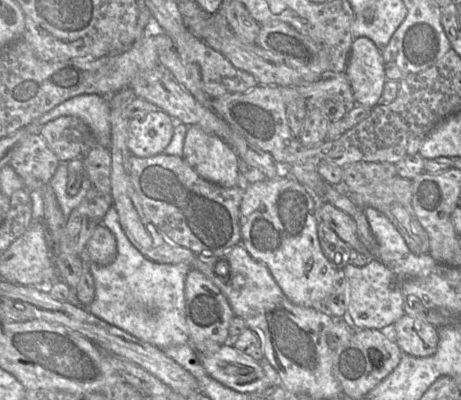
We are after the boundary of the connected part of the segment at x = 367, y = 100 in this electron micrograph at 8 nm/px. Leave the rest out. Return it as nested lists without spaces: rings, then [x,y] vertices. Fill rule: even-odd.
[[[366,37],[352,42],[345,73],[359,105],[374,108],[380,104],[387,80],[381,51]]]

